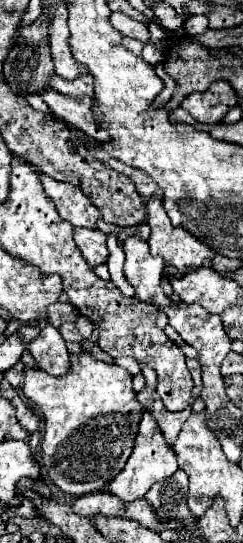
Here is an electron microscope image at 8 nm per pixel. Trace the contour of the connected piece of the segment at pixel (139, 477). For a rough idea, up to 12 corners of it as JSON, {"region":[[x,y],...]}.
{"region":[[143,412],[133,454],[109,492],[143,498],[177,470],[153,416]]}

